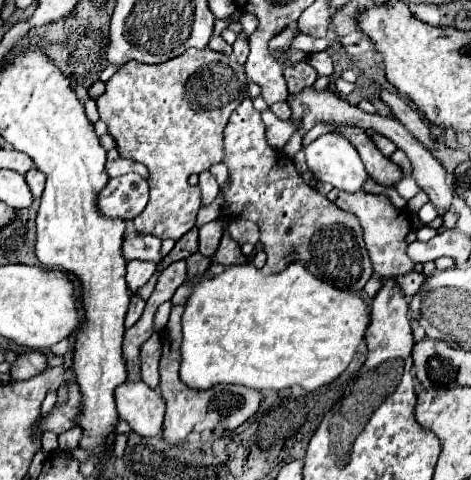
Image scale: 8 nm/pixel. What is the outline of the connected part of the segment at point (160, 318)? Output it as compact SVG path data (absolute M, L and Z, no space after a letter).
M166 301L165 303L161 304L155 314L155 320L154 320L154 327L156 330L161 331L165 328L170 311L172 308L171 301Z

